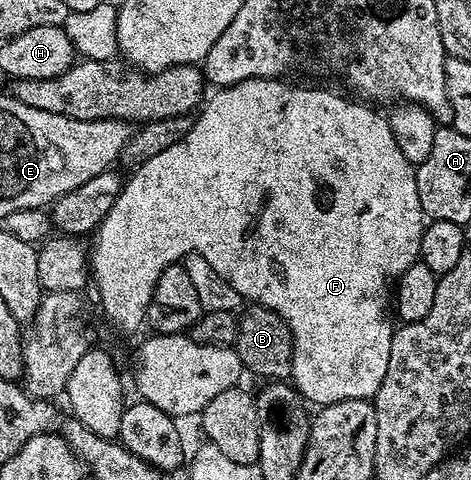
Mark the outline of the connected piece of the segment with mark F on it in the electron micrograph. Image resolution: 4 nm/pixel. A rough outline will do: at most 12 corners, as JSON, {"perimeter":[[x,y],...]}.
{"perimeter":[[214,90],[91,243],[121,331],[186,255],[372,400],[427,216],[388,118]]}

